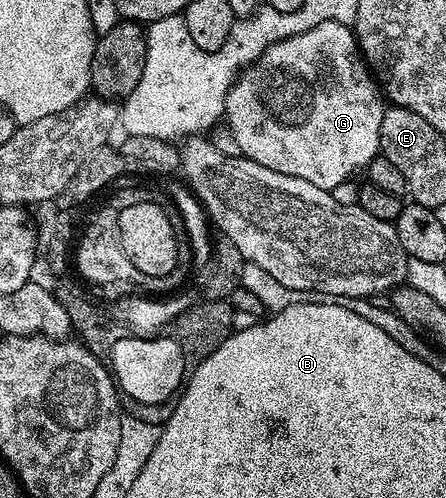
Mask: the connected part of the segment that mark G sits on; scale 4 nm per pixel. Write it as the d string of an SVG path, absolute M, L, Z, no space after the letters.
M323 22L306 32L272 43L251 66L241 70L239 78L229 88L222 118L234 136L237 151L243 157L262 164L262 168L274 168L274 172L282 172L282 176L298 176L298 180L310 180L310 184L318 184L318 188L336 192L355 170L363 171L370 164L370 160L380 154L380 133L385 109L386 102L382 97L382 91L357 47L355 33L337 22Z

